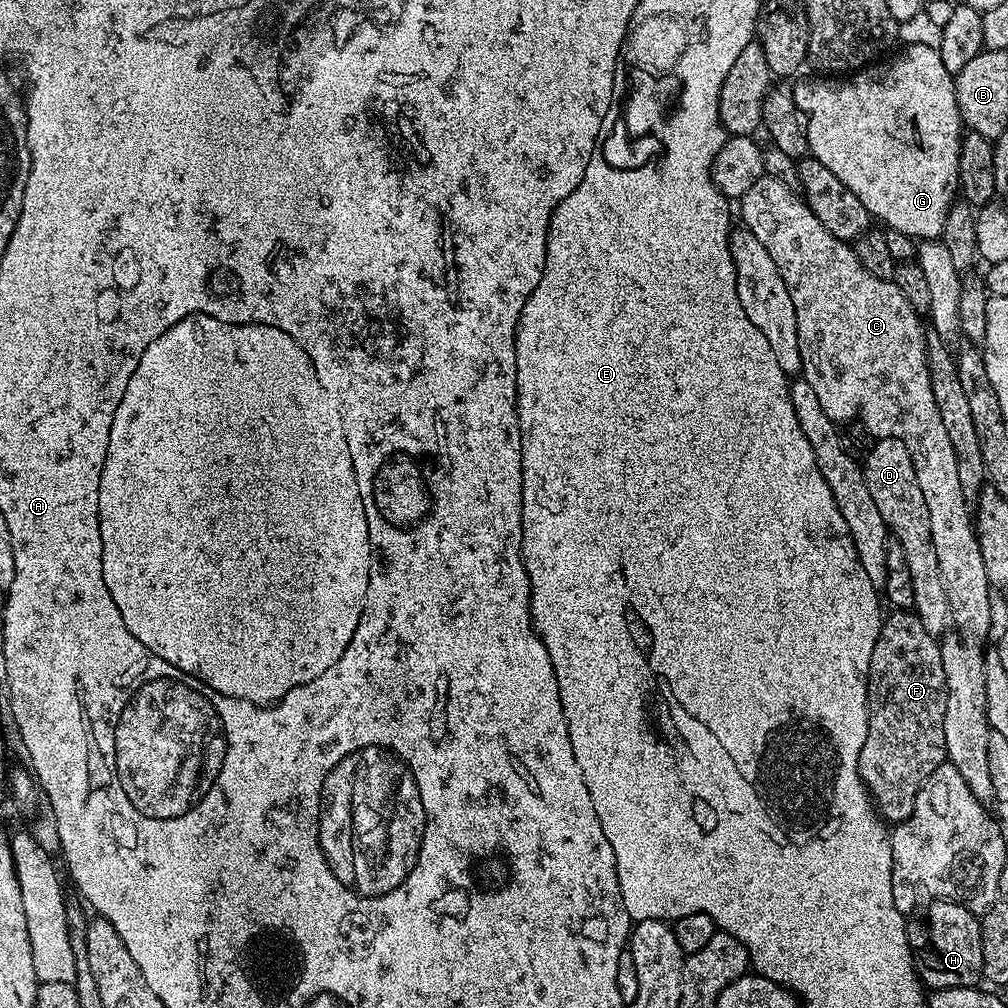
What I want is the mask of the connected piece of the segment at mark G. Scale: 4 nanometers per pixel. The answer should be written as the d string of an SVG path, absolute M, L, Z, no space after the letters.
M905 44L901 52L889 64L872 62L867 66L845 75L843 78L816 78L820 80L804 80L797 88L791 89L792 98L796 103L801 117L806 118L806 133L808 138L808 151L818 162L840 178L854 194L872 218L881 220L885 229L900 232L903 236L911 236L917 241L934 240L943 233L944 219L950 206L957 199L960 175L958 174L958 158L960 157L960 137L962 135L962 121L960 111L956 105L956 81L953 73L942 66L939 51L930 46Z

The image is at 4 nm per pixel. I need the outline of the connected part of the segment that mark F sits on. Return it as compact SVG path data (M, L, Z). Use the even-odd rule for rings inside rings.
M892 610L883 617L874 654L870 654L868 671L868 729L866 742L858 758L858 770L881 817L888 822L899 822L910 816L924 779L934 774L936 767L945 763L946 734L946 674L942 670L940 640L931 636L912 610Z

